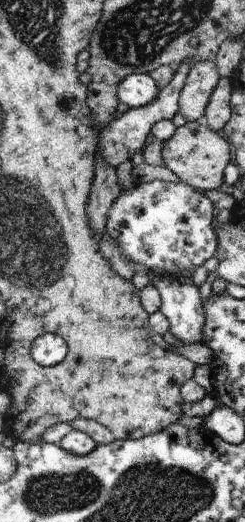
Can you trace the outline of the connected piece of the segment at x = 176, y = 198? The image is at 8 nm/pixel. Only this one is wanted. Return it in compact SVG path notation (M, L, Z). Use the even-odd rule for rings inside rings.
M154 180L134 184L131 191L118 196L113 207L109 209L108 223L105 227L105 231L121 245L128 259L135 261L138 266L145 265L151 276L165 276L194 269L215 255L218 239L212 225L214 205L204 195L200 195L198 190L184 182Z

